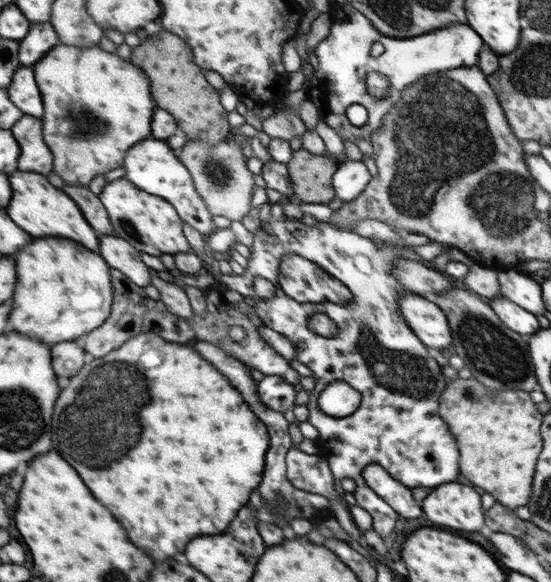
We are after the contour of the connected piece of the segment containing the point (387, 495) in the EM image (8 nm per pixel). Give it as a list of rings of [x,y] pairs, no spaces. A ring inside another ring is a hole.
[[[371,463],[365,465],[363,476],[369,488],[392,508],[394,514],[404,518],[421,518],[423,516],[423,512],[415,504],[409,488],[389,476],[385,469]]]

